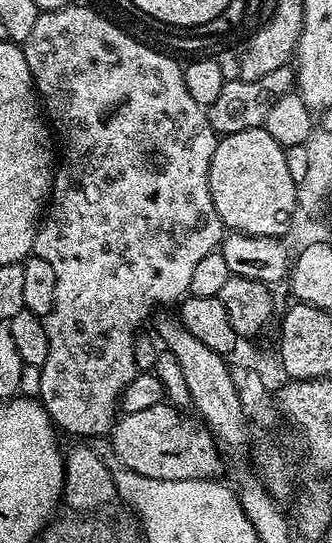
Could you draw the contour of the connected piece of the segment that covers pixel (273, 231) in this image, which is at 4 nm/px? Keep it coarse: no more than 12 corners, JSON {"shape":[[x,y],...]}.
{"shape":[[262,127],[216,140],[213,207],[228,230],[285,237],[297,182]]}

